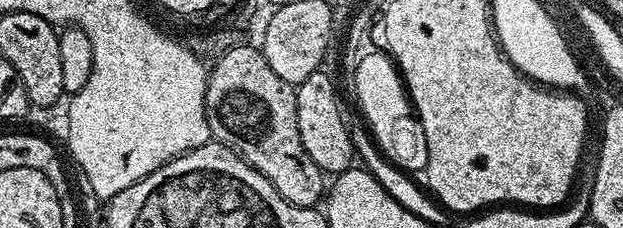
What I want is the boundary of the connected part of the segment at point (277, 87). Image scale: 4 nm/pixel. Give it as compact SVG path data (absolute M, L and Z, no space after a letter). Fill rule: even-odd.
M256 46L231 48L208 71L208 76L205 115L210 135L267 176L279 196L296 206L316 207L326 193L327 178L303 148L295 86L271 68Z

